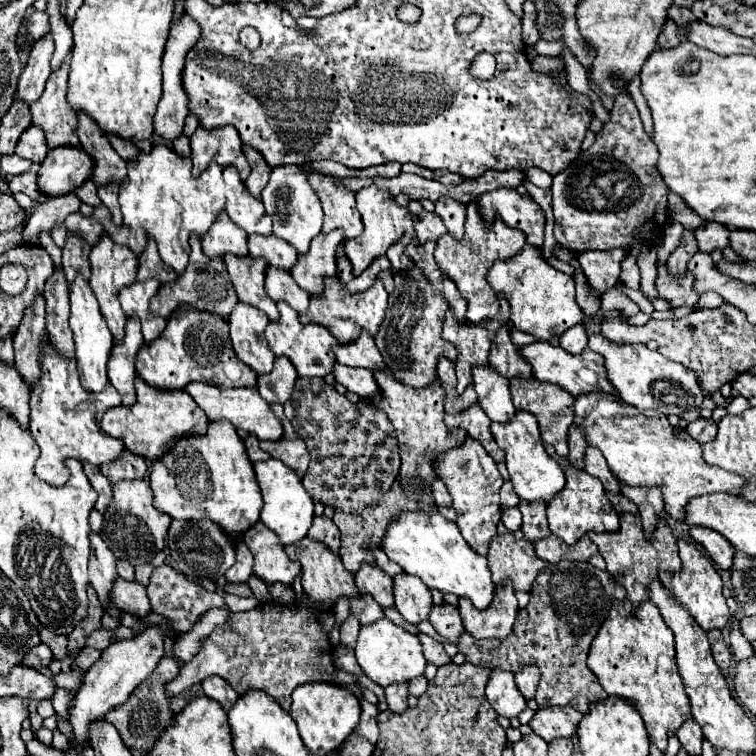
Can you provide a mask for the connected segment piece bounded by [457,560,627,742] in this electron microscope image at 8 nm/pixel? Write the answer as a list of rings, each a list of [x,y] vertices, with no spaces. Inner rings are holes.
[[[561,560],[559,564],[545,566],[535,578],[531,588],[531,602],[519,610],[509,638],[475,640],[467,630],[463,630],[457,648],[467,656],[469,662],[481,668],[517,672],[527,664],[535,664],[541,670],[541,682],[535,696],[539,710],[529,720],[529,726],[545,742],[551,742],[553,738],[571,738],[583,714],[589,712],[589,706],[607,698],[607,692],[601,688],[585,660],[589,646],[599,626],[607,618],[613,600],[625,600],[625,596],[625,588],[615,582],[607,570],[599,570],[589,562]]]

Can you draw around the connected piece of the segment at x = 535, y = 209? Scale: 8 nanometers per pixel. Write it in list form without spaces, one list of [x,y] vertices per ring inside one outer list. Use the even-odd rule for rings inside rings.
[[[493,190],[477,198],[477,204],[485,220],[491,220],[493,214],[499,214],[505,224],[523,230],[529,244],[537,248],[543,246],[545,214],[531,196],[523,196],[517,190]]]

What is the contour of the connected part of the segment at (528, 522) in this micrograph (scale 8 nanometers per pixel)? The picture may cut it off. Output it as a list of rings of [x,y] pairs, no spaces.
[[[521,500],[519,502],[519,510],[523,514],[521,530],[523,530],[525,538],[531,540],[531,542],[537,542],[537,540],[547,538],[551,534],[549,532],[549,524],[547,524],[545,508],[547,508],[545,500],[533,500],[533,502]]]

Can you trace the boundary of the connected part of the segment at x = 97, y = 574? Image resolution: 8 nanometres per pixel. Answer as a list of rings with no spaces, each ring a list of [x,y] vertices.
[[[91,532],[89,540],[91,540],[89,582],[97,590],[101,604],[109,604],[109,586],[113,584],[113,578],[117,578],[117,568],[115,568],[117,560],[97,532]]]

